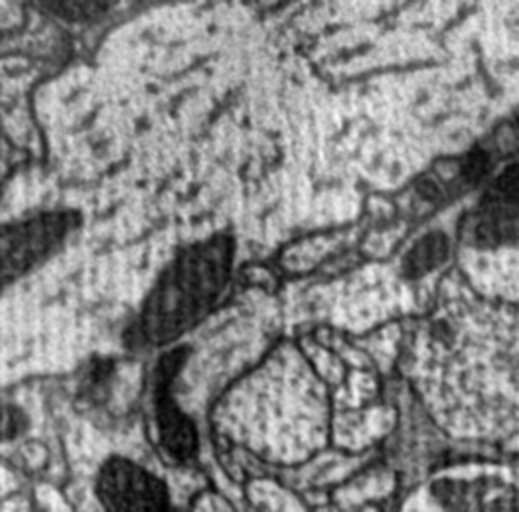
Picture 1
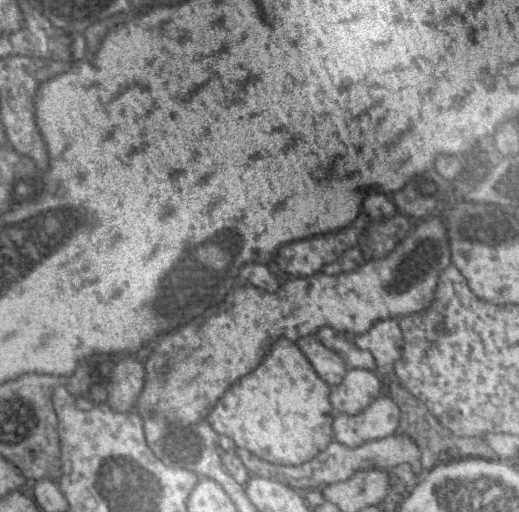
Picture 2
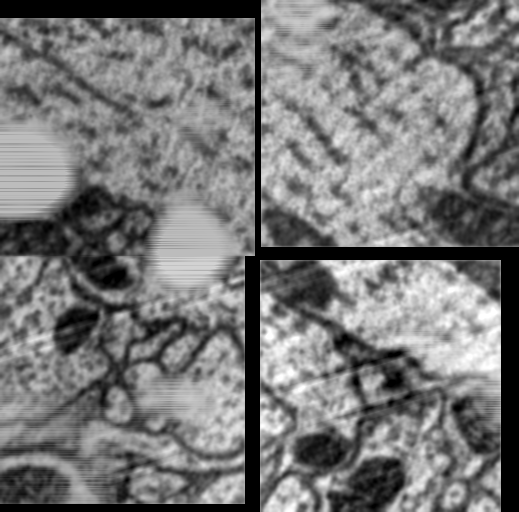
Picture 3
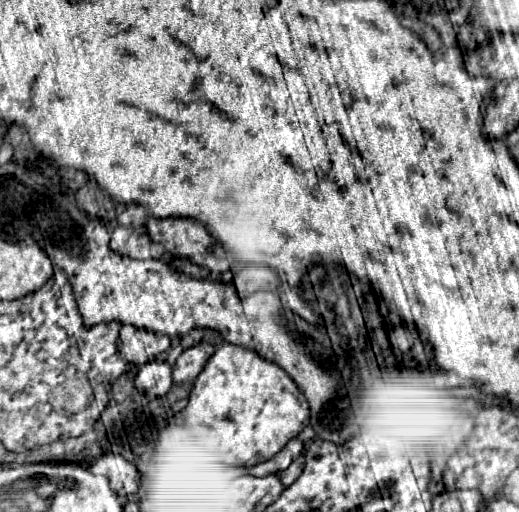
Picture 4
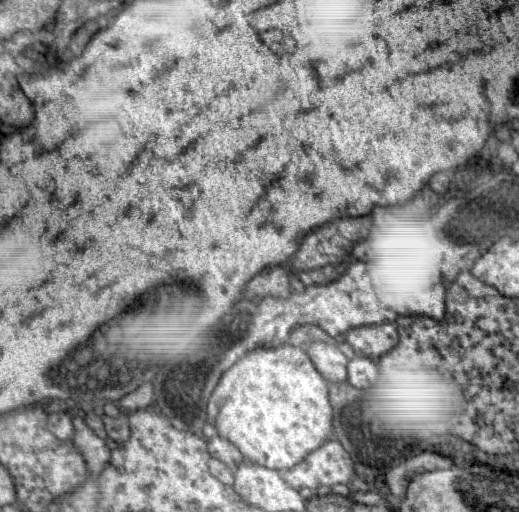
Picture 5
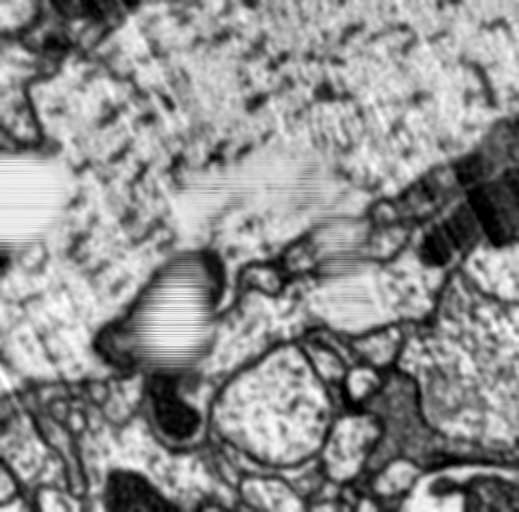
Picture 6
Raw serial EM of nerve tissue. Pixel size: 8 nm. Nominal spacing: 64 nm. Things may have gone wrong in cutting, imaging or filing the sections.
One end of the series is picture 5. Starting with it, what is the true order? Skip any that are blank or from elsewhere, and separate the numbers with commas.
5, 4, 6, 1, 2, 3

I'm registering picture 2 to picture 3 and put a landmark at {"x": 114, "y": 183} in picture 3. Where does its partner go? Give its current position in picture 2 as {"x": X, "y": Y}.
{"x": 399, "y": 165}

